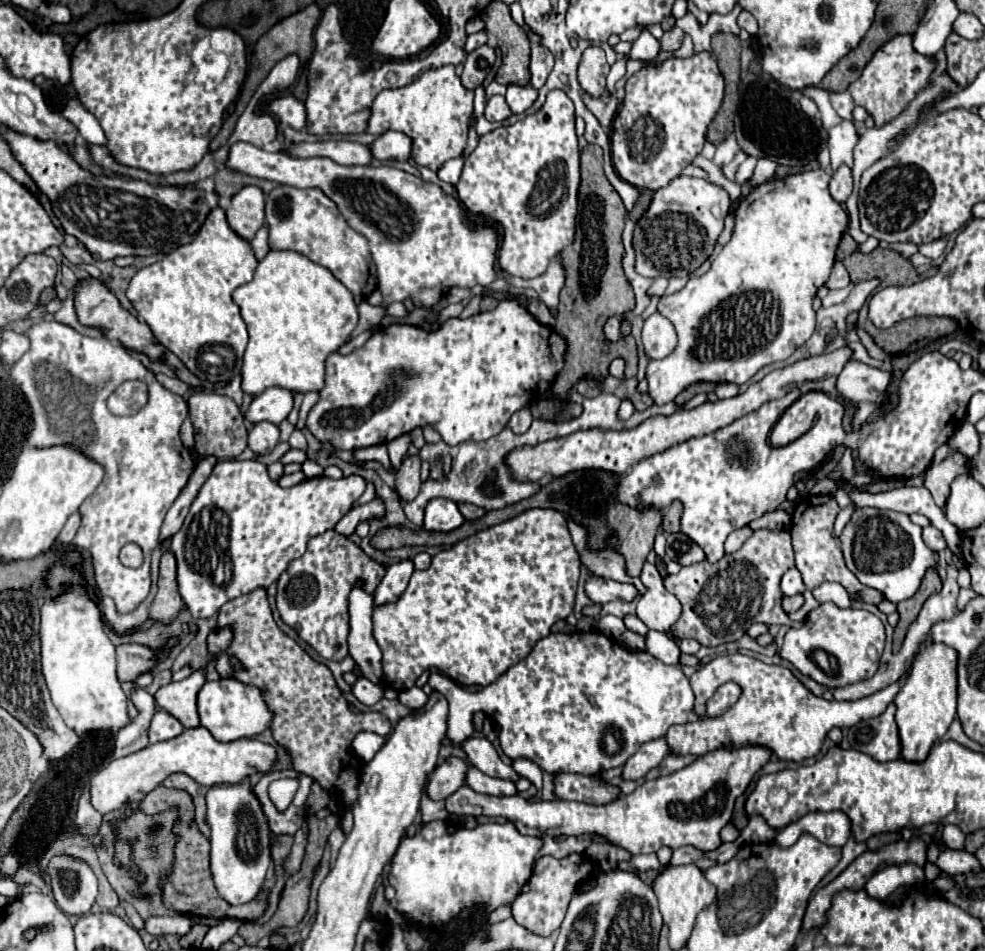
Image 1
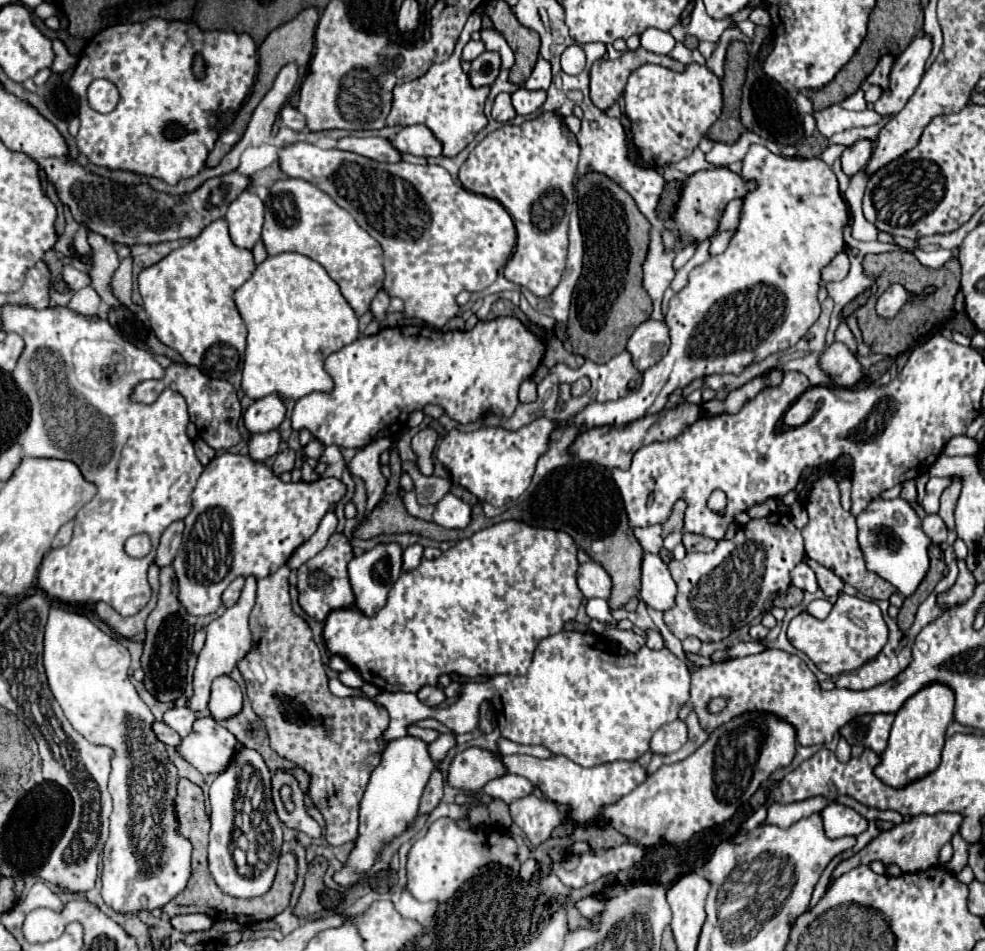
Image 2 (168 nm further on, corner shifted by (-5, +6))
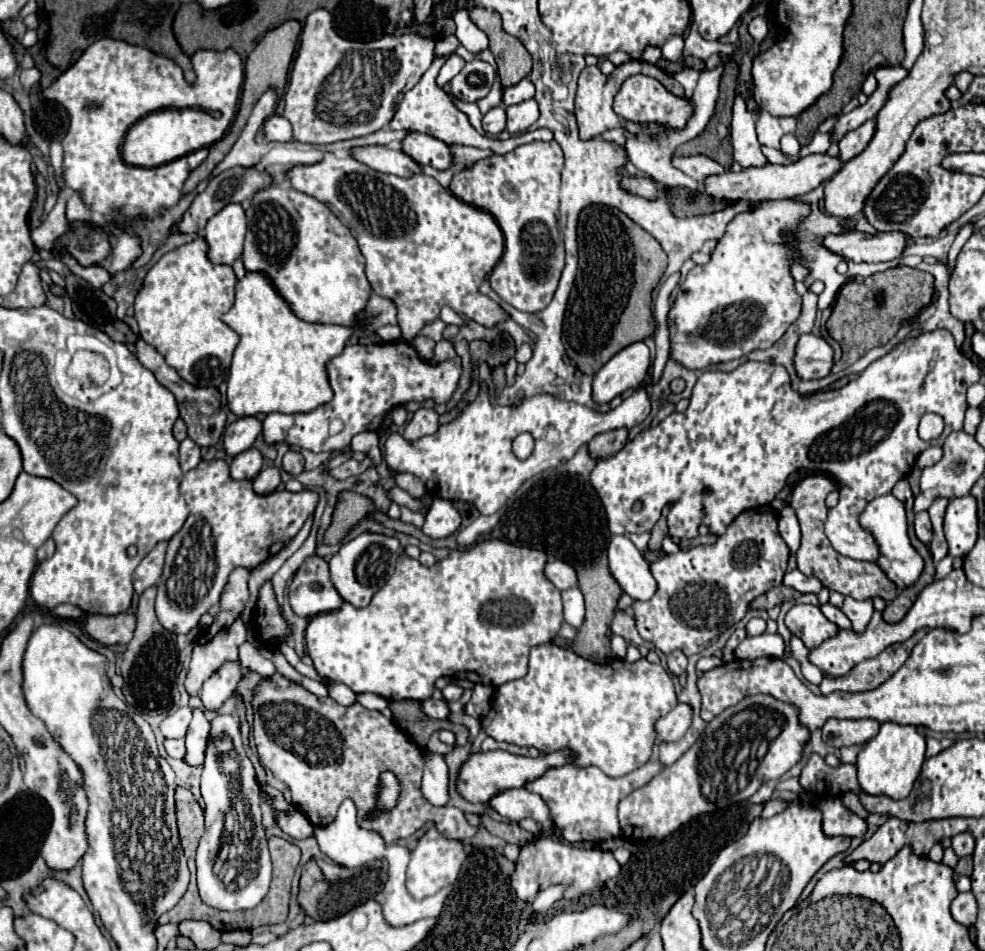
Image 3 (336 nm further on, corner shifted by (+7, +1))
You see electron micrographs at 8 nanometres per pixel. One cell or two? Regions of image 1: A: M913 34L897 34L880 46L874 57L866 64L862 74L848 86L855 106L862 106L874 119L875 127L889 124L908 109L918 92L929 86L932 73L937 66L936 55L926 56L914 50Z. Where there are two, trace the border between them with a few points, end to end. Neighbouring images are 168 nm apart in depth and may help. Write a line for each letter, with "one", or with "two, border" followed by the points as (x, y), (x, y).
A: one

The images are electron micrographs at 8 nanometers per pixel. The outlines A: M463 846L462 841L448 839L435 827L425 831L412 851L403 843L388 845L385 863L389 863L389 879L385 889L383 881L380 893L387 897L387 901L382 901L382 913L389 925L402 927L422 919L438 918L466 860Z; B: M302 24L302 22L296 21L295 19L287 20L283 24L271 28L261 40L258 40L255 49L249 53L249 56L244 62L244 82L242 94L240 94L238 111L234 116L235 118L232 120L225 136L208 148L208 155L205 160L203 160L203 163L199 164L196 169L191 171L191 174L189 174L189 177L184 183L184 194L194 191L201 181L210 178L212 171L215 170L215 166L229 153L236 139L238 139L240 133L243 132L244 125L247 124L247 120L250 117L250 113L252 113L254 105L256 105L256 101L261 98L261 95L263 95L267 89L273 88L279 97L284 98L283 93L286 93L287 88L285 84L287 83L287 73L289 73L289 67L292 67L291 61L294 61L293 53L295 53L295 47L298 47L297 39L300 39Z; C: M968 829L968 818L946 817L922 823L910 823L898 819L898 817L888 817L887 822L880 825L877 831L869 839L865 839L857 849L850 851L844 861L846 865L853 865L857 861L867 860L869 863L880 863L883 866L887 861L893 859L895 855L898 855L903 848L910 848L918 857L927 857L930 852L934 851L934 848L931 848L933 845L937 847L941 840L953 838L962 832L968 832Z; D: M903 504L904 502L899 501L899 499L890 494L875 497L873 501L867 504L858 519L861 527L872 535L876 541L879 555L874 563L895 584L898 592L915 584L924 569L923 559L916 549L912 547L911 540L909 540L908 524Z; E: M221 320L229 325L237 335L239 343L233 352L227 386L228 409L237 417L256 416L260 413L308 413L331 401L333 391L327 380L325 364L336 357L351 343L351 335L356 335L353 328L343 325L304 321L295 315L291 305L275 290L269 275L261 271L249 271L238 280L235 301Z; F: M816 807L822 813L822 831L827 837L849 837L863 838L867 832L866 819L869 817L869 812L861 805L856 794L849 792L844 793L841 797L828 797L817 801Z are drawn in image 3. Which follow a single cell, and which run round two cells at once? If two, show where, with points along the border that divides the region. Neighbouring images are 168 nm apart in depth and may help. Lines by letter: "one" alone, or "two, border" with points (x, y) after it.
A: two, border (410, 851), (405, 887), (411, 896), (425, 898), (441, 888), (452, 887)
B: one
C: one
D: one
E: one
F: two, border (841, 797), (841, 801), (864, 820)

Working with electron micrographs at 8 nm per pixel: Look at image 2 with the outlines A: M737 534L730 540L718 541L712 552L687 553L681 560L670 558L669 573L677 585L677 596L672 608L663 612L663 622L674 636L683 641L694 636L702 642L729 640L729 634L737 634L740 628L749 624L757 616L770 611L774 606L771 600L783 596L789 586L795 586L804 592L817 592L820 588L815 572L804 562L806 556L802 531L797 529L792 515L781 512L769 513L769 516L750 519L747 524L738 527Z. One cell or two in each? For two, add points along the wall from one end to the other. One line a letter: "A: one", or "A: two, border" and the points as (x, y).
A: two, border (803, 562), (799, 562), (789, 572), (792, 584)

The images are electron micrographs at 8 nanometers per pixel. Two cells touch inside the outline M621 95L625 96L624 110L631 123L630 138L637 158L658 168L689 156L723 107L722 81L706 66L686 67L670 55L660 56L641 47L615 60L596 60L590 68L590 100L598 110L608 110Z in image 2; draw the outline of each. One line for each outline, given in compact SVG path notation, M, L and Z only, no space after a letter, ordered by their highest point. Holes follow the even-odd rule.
M641 47L626 51L615 60L607 57L596 60L590 68L590 100L593 105L598 110L608 110L619 101L619 96L623 95L631 71L647 63L680 73L685 71L686 67L670 55L660 56Z
M643 64L631 71L623 96L625 115L631 123L630 138L633 150L643 164L658 168L689 156L700 140L706 137L707 130L717 121L723 107L722 81L706 66L699 64L688 64L682 73L657 64Z

